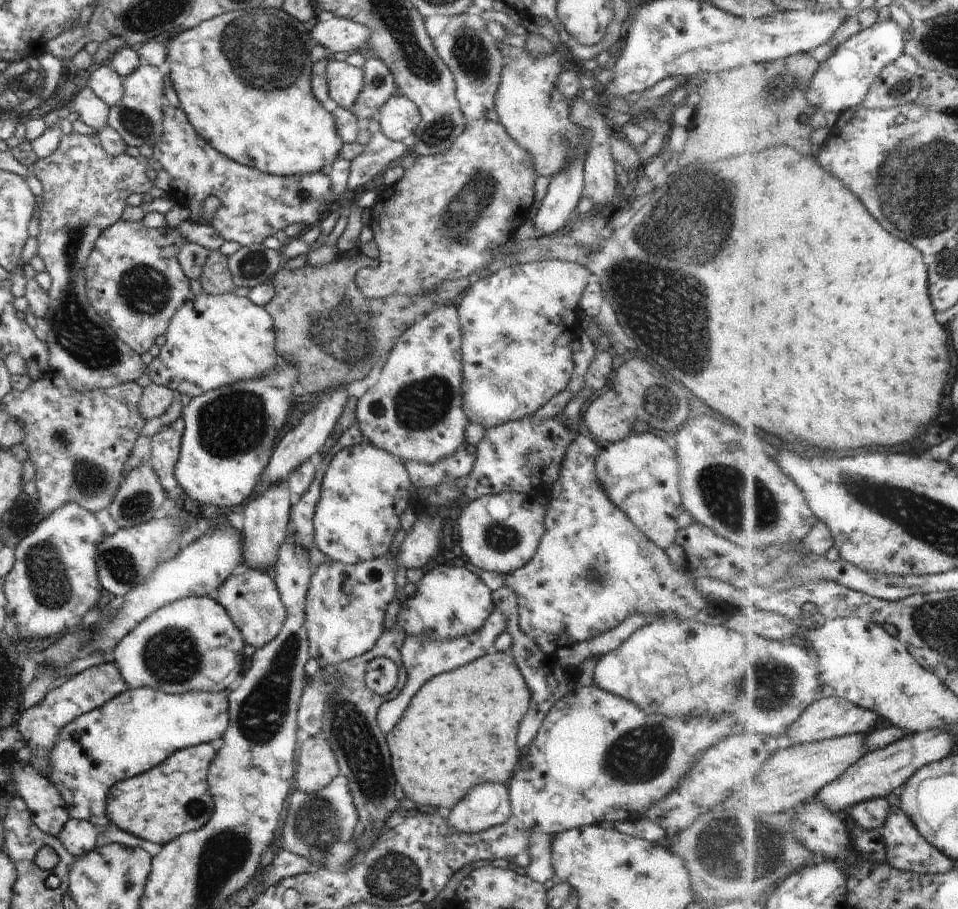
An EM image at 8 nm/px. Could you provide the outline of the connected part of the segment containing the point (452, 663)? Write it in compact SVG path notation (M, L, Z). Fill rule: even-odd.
M495 606L495 610L486 619L484 626L479 632L452 640L433 641L422 639L421 637L408 636L400 645L401 661L407 672L407 681L394 700L388 700L378 707L377 723L384 734L388 734L396 725L402 712L408 708L412 697L424 686L432 677L442 673L447 673L461 666L470 664L473 660L490 652L494 648L494 641L506 628L506 619L501 611Z

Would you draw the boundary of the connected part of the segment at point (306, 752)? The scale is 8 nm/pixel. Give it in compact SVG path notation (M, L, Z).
M318 735L313 738L302 738L298 745L298 768L295 769L294 780L296 780L296 789L306 792L316 792L322 787L328 786L336 775L340 775L340 769L330 746L330 743L322 736Z

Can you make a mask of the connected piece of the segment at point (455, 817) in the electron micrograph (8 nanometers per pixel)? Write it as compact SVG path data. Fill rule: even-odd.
M482 783L480 786L470 788L454 808L444 812L444 816L449 825L458 832L475 833L493 826L503 825L512 816L507 784Z

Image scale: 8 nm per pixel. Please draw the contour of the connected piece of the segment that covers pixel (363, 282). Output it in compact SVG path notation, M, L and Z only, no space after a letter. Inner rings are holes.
M466 118L464 132L447 151L436 156L420 155L414 166L406 169L391 187L377 194L370 207L368 226L379 250L379 263L356 273L357 287L370 300L392 295L411 297L436 291L446 281L481 272L527 221L535 201L533 186L537 176L532 157L518 146L500 122Z

